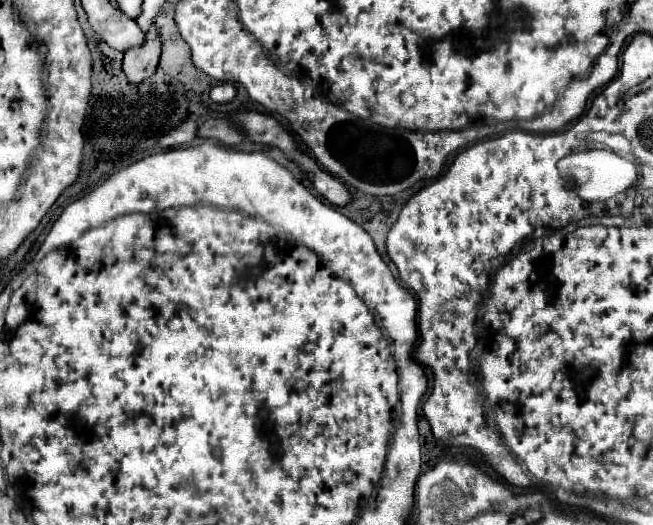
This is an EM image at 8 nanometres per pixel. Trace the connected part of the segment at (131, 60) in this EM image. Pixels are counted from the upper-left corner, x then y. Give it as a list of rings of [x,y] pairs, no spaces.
[[[152,27],[146,33],[144,43],[140,47],[130,47],[124,51],[124,73],[130,79],[130,83],[140,83],[156,71],[160,51],[162,51],[162,45],[160,45],[156,27]]]

